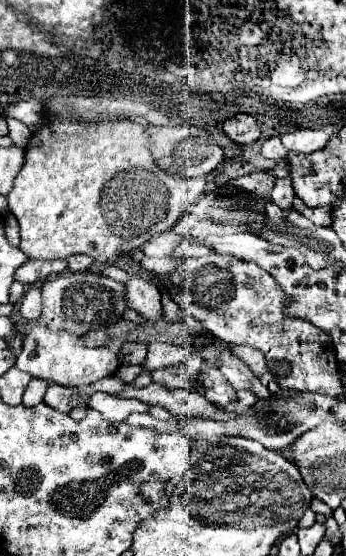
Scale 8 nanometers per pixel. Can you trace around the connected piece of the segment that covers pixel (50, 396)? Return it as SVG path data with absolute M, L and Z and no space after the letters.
M51 384L47 388L43 402L59 412L69 412L73 406L77 406L77 398L71 394L71 390L65 386L57 386L57 384Z

